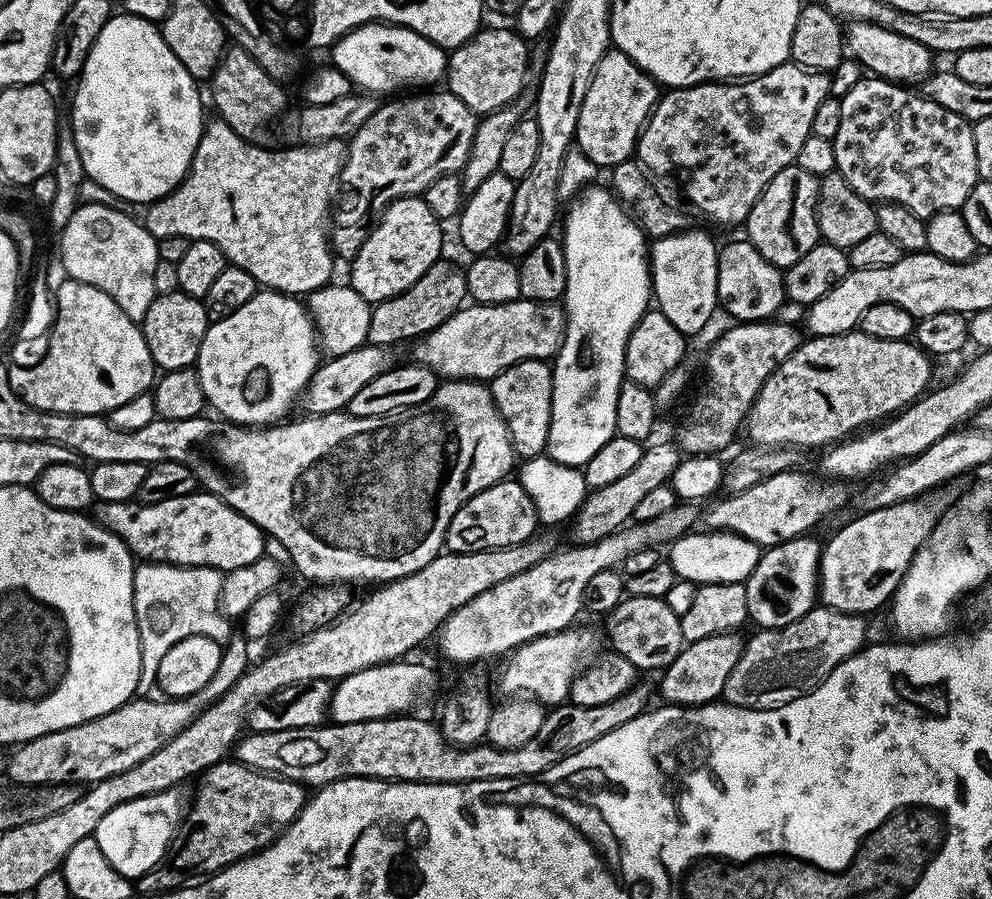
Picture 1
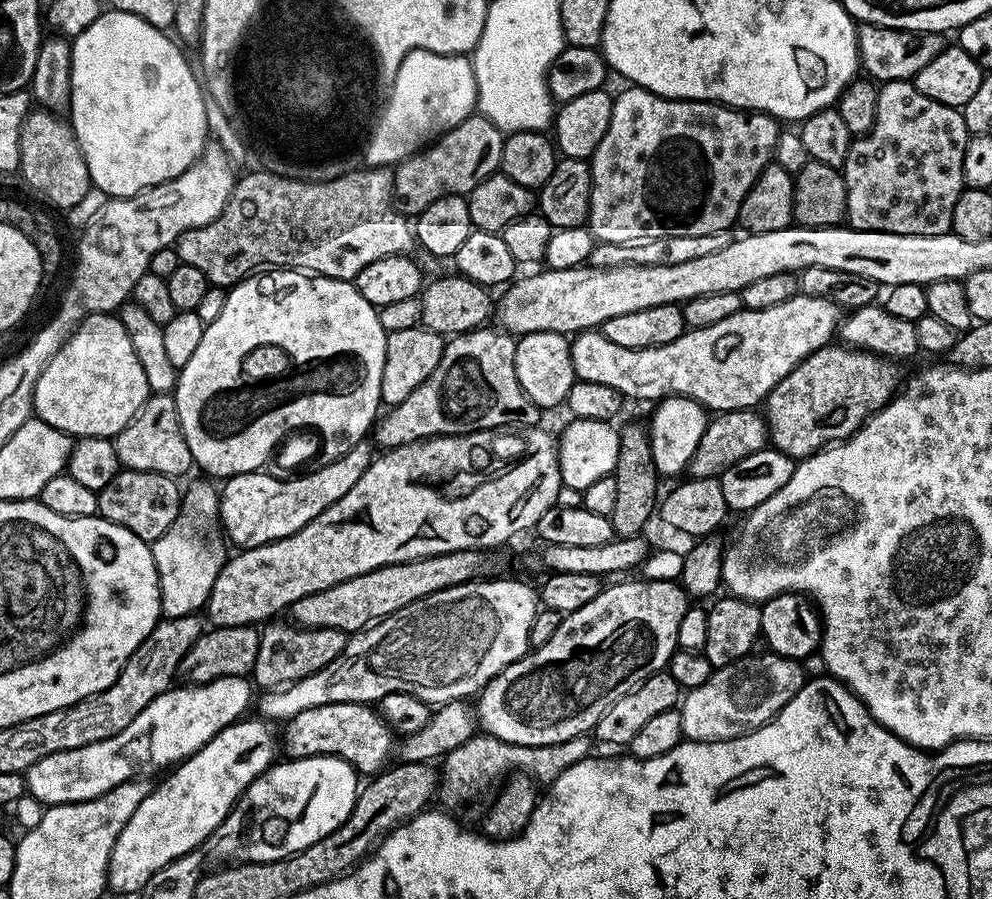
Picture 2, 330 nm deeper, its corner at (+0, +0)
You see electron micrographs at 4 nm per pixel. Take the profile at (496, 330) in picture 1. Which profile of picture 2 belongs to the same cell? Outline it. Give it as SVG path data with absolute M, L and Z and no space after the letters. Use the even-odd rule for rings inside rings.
M797 294L782 306L770 306L770 310L741 310L713 325L704 328L689 327L674 342L653 348L627 348L618 346L606 338L603 330L577 332L571 337L572 361L577 380L598 382L602 386L614 386L621 396L632 400L659 402L669 396L685 396L701 408L713 413L733 412L743 408L755 409L767 401L768 395L794 370L796 365L819 348L833 343L842 323L842 309L826 298L814 298Z

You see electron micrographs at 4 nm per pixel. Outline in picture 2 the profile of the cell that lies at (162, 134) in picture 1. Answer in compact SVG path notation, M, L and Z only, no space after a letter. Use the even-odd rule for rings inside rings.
M108 10L71 41L70 123L86 158L93 185L110 198L133 196L178 178L178 174L185 172L204 152L209 139L201 81L194 68L192 73L187 58L180 53L181 45L168 35L167 31L150 26L150 22L134 14Z

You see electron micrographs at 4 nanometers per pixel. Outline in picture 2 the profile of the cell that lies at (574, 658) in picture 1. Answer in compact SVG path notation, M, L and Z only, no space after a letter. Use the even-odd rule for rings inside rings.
M638 578L638 580L628 580L625 584L612 584L609 588L607 585L600 591L598 598L594 598L594 602L586 602L586 606L582 606L582 610L567 613L561 619L558 630L554 633L554 638L550 638L550 642L546 642L546 646L531 649L527 656L523 656L521 660L515 660L510 666L503 668L486 687L480 689L478 699L474 704L479 727L487 735L499 740L505 740L518 746L534 746L535 748L547 744L566 742L566 738L591 733L595 729L598 718L602 718L604 711L610 706L614 706L614 702L618 702L618 698L630 694L642 681L650 678L655 672L663 672L669 667L669 660L678 649L676 642L678 638L678 622L682 618L682 614L686 614L688 607L690 607L688 593L674 580L656 581Z

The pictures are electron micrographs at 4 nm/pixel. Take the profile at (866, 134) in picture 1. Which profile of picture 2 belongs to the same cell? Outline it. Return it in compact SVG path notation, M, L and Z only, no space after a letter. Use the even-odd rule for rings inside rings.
M885 81L879 89L878 114L874 114L874 126L865 136L857 136L853 139L850 154L846 154L846 162L842 169L848 191L847 223L858 230L874 230L890 234L942 234L952 231L954 202L958 202L960 193L966 187L964 183L964 159L966 158L966 146L970 139L970 133L964 121L963 111L959 108L946 106L942 102L934 102L934 98L927 98L921 91L917 90L913 81Z

